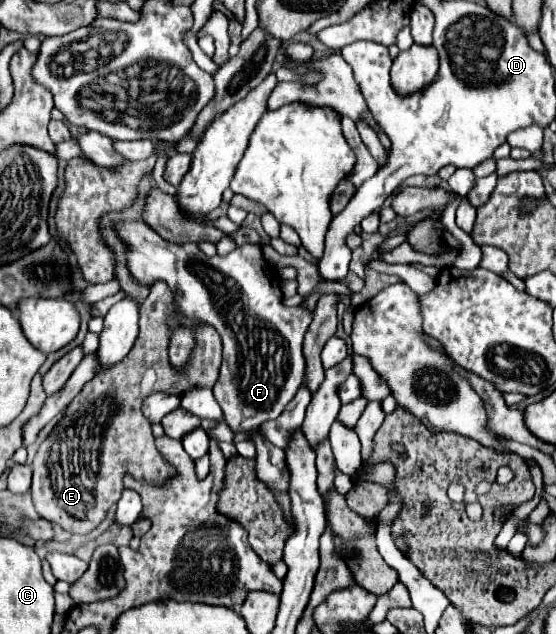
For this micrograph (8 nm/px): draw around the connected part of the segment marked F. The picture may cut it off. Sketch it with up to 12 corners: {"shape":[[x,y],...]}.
{"shape":[[117,224],[141,284],[219,332],[215,398],[235,430],[305,378],[311,312],[285,306],[261,246],[207,258]]}

